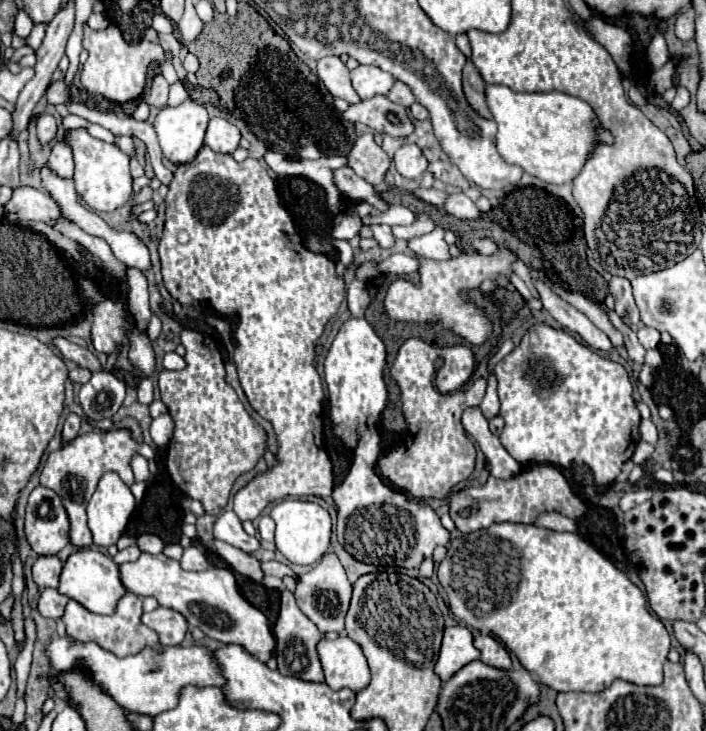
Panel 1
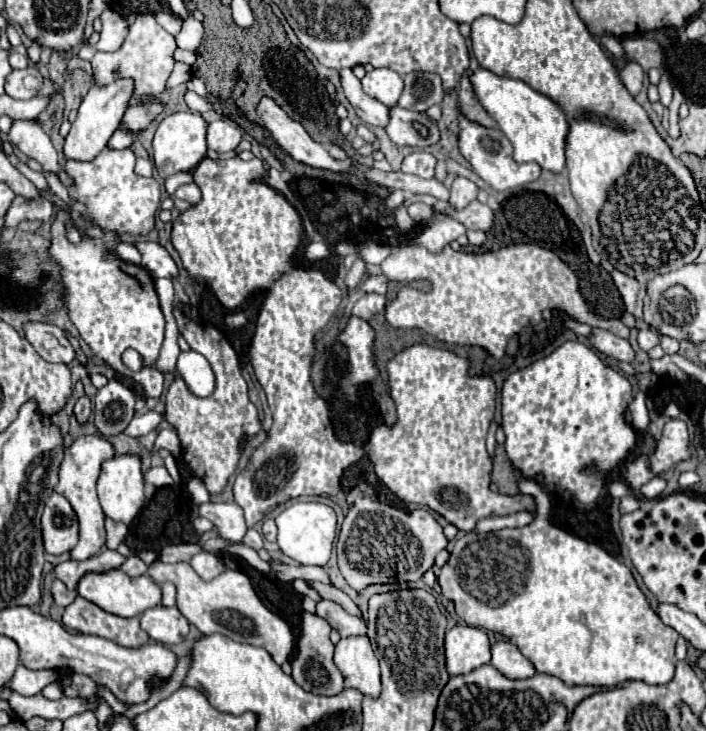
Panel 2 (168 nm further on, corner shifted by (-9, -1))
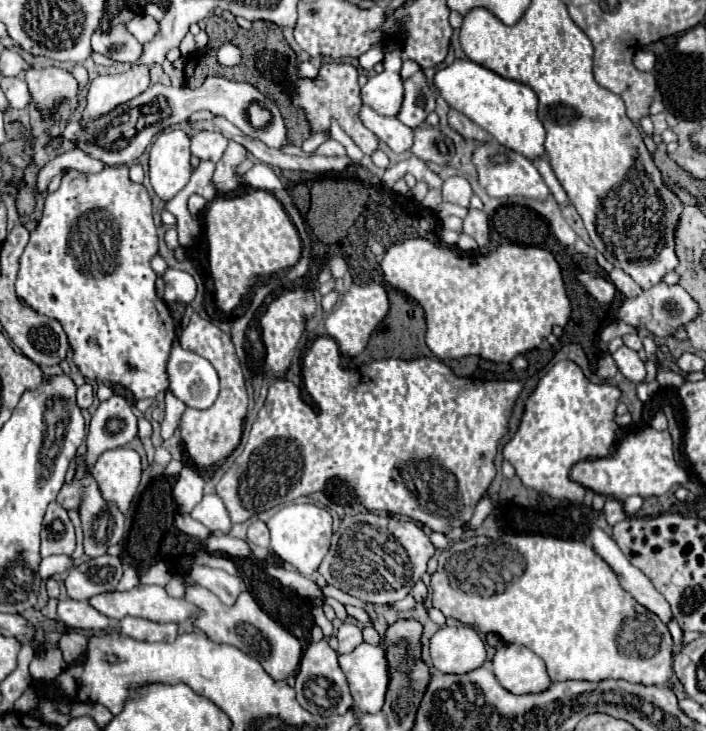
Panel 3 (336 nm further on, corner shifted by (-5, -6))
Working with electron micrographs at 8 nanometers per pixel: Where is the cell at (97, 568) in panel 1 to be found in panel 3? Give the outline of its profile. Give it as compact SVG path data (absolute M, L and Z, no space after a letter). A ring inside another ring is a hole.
M136 586L128 592L118 592L118 590L112 590L112 592L104 592L104 594L98 594L98 596L92 596L88 600L96 610L100 610L102 614L114 618L114 620L122 620L126 616L138 616L138 618L146 618L146 620L152 620L152 622L184 622L184 620L190 620L194 618L196 614L196 608L194 604L186 602L184 598L176 600L176 598L170 598L166 594L166 590L162 586Z

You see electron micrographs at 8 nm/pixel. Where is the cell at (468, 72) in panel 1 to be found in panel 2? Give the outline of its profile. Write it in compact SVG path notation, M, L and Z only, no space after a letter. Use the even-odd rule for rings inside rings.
M468 73L462 75L460 79L460 89L458 89L458 109L460 113L472 121L472 123L478 123L482 127L496 127L494 119L480 107L480 103L474 99L474 91L472 91L472 85L468 81Z

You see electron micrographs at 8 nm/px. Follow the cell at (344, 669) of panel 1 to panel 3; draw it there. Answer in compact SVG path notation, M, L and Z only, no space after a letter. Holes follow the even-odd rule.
M362 642L352 652L338 654L338 664L346 674L356 710L370 714L378 712L388 688L384 650Z

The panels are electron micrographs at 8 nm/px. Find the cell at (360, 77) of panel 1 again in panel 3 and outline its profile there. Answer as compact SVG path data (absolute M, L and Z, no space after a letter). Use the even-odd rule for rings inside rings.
M390 52L384 58L384 70L368 78L362 86L362 102L382 116L396 116L402 104L404 88L400 80L400 52Z

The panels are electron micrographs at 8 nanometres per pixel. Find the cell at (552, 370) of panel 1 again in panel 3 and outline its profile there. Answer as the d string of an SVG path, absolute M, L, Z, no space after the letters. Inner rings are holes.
M560 360L530 392L514 436L504 444L502 456L514 466L526 488L558 500L582 502L584 488L570 480L570 468L586 458L604 458L616 442L614 410L622 390L610 382L592 382L572 360Z

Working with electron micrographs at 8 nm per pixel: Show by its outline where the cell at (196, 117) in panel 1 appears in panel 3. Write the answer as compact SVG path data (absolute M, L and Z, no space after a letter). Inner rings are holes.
M166 128L150 148L150 184L166 202L176 196L192 176L190 136L180 128Z

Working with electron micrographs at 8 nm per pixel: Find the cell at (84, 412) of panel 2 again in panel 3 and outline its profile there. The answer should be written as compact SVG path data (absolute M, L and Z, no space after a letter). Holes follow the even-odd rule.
M82 384L82 386L78 388L78 392L76 392L76 404L78 404L78 408L82 408L82 410L90 408L90 406L92 406L92 400L94 400L92 386Z

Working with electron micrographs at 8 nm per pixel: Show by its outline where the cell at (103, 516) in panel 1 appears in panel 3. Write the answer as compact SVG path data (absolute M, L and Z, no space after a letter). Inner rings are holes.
M132 448L106 450L92 468L102 498L116 504L122 514L138 494L140 472L140 456Z

